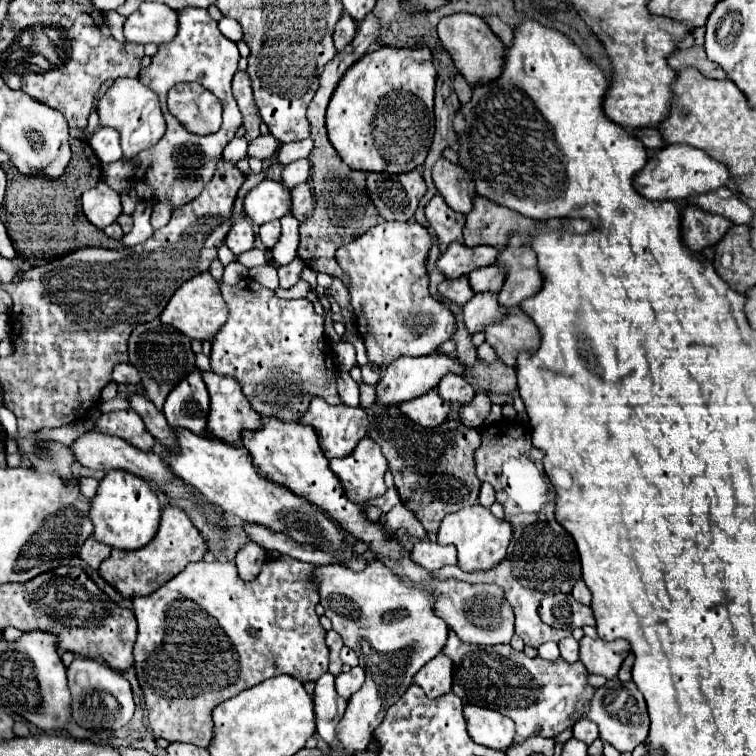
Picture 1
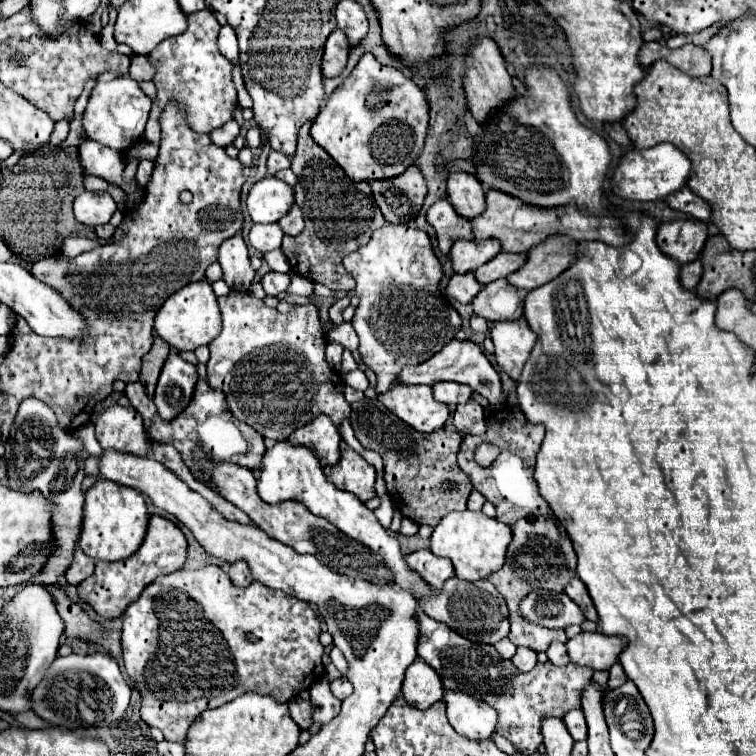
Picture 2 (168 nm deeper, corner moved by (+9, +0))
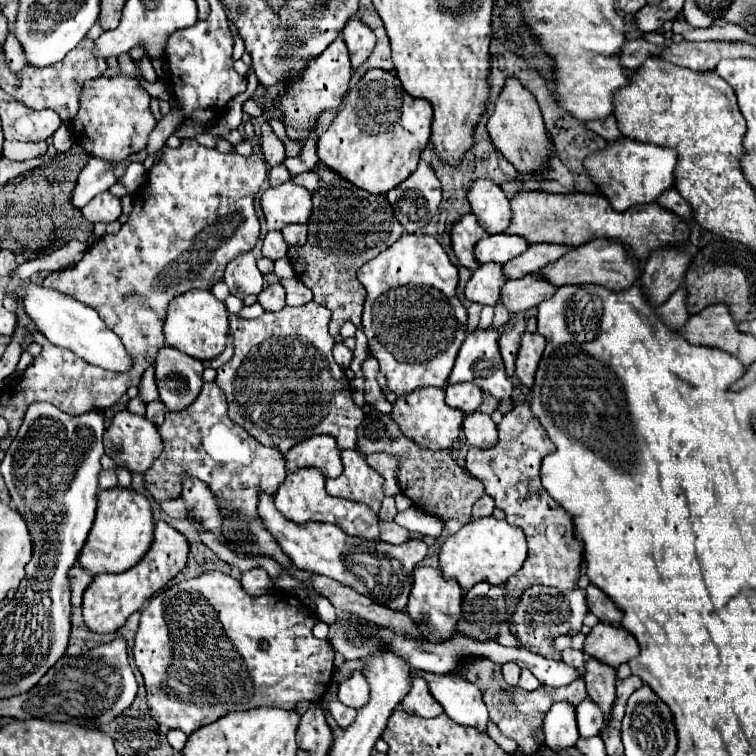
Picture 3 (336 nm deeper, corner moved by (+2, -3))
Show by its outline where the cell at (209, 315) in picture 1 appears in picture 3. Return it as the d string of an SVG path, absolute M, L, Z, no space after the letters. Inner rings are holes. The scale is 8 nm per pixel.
M193 289L169 303L167 319L163 325L165 343L169 347L179 349L185 355L191 355L195 359L213 359L225 349L225 341L229 335L229 321L227 321L227 309L223 301L219 301L211 291Z

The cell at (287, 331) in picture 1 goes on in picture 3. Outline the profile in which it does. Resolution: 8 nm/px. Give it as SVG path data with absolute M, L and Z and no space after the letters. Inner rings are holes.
M315 301L301 307L283 307L277 313L263 313L257 319L243 319L229 315L229 327L233 337L233 357L217 369L215 383L225 393L229 403L229 417L245 427L259 443L269 445L285 455L293 445L313 435L333 435L339 449L357 449L357 427L363 419L363 411L351 397L351 385L343 369L333 361L333 345L327 325L331 311Z

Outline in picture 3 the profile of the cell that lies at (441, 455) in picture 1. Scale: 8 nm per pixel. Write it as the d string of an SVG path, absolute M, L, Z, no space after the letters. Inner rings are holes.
M377 409L365 415L357 435L359 435L357 445L361 453L365 455L389 453L397 457L399 461L397 481L399 481L401 493L409 497L417 509L427 511L429 515L435 515L441 521L449 521L449 519L457 519L461 523L471 521L471 507L479 497L483 497L485 487L477 477L469 475L463 467L459 467L451 451L429 451L429 449L417 447L417 443L401 435L401 429L397 429L397 423L393 423L391 415L381 413Z

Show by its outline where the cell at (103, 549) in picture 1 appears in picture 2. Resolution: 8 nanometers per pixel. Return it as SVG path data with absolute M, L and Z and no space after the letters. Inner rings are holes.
M78 548L74 552L72 566L66 572L66 582L72 586L78 586L82 580L86 580L90 576L90 572L94 572L94 560L88 558L84 552L80 552L80 548Z

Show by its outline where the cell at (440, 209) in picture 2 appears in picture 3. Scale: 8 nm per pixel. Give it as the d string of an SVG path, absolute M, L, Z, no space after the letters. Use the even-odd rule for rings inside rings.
M471 213L461 215L461 219L457 219L457 223L453 223L453 231L451 231L453 251L455 251L457 259L459 259L459 263L465 265L471 271L475 271L479 267L479 263L473 257L473 247L485 235L487 235L485 229L479 227L477 219Z

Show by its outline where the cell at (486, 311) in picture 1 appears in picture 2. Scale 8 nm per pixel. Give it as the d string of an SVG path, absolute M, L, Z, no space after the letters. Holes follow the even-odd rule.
M494 280L486 284L480 294L472 300L474 312L488 322L516 320L524 314L526 290L508 284L508 280Z

